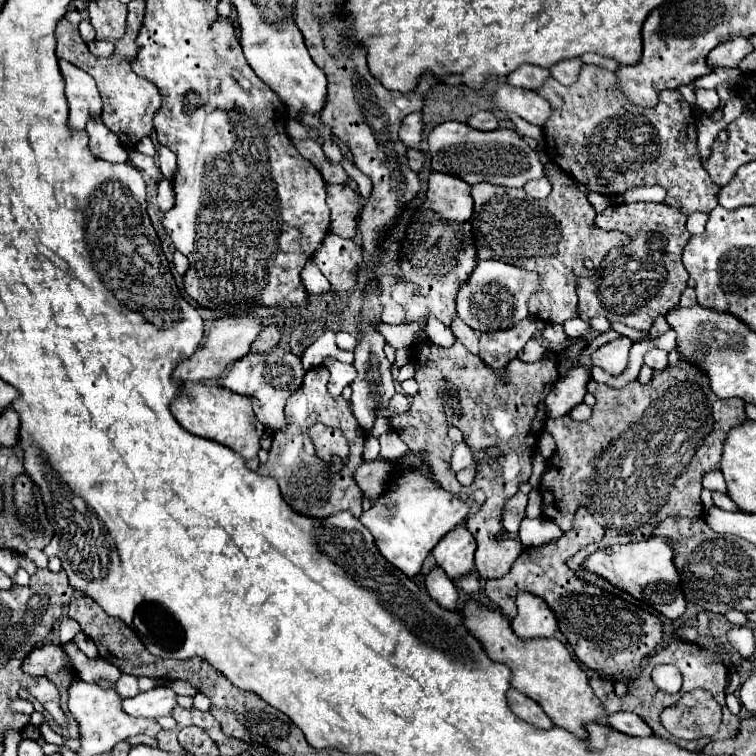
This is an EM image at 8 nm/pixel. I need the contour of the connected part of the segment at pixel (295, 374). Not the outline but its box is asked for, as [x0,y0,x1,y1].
[223,347,305,431]

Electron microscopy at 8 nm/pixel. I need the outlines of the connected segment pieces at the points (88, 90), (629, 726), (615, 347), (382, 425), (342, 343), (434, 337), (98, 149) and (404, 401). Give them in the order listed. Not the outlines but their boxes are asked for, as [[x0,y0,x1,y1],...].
[[59,59,103,131],[609,713,653,737],[591,337,633,375],[371,417,393,437],[337,331,357,351],[427,319,455,349],[87,119,127,161],[389,393,411,415]]

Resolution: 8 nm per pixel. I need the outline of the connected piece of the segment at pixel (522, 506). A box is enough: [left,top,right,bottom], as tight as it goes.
[503,493,527,533]

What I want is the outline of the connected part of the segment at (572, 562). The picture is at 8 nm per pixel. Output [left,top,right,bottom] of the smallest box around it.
[567,543,599,573]

